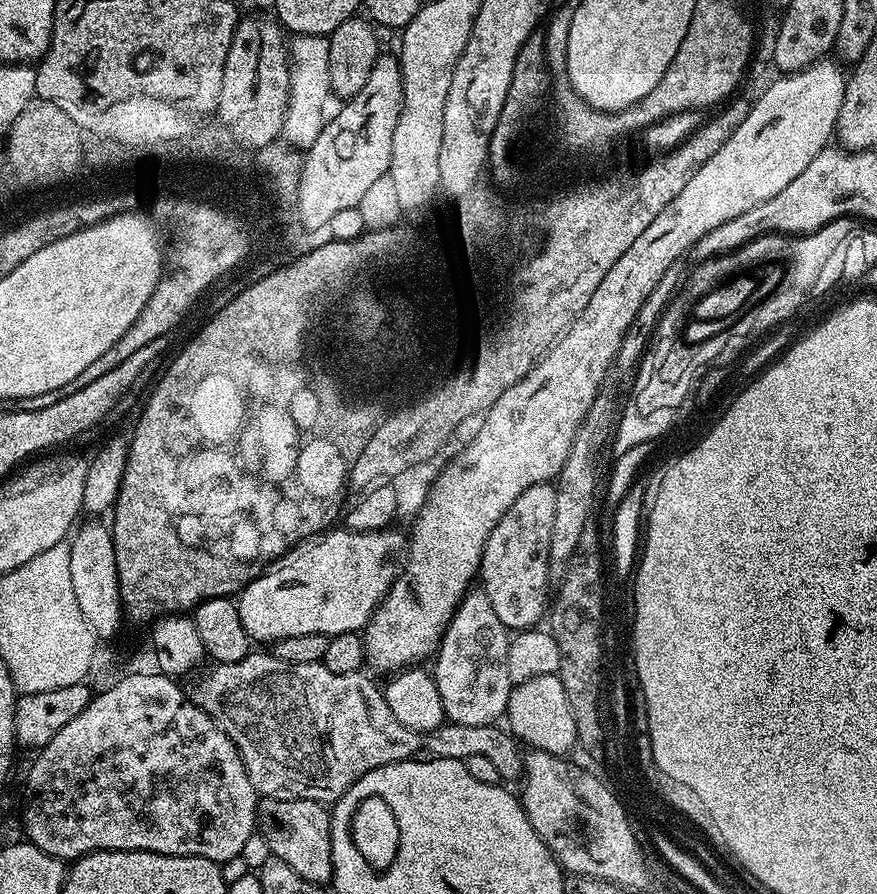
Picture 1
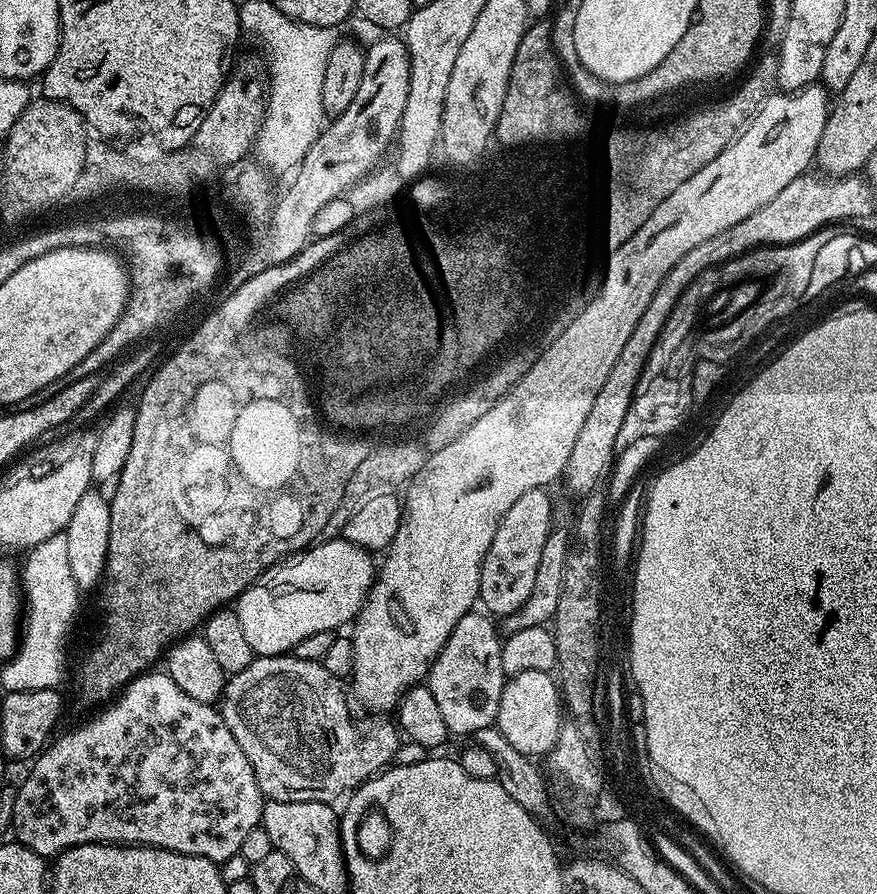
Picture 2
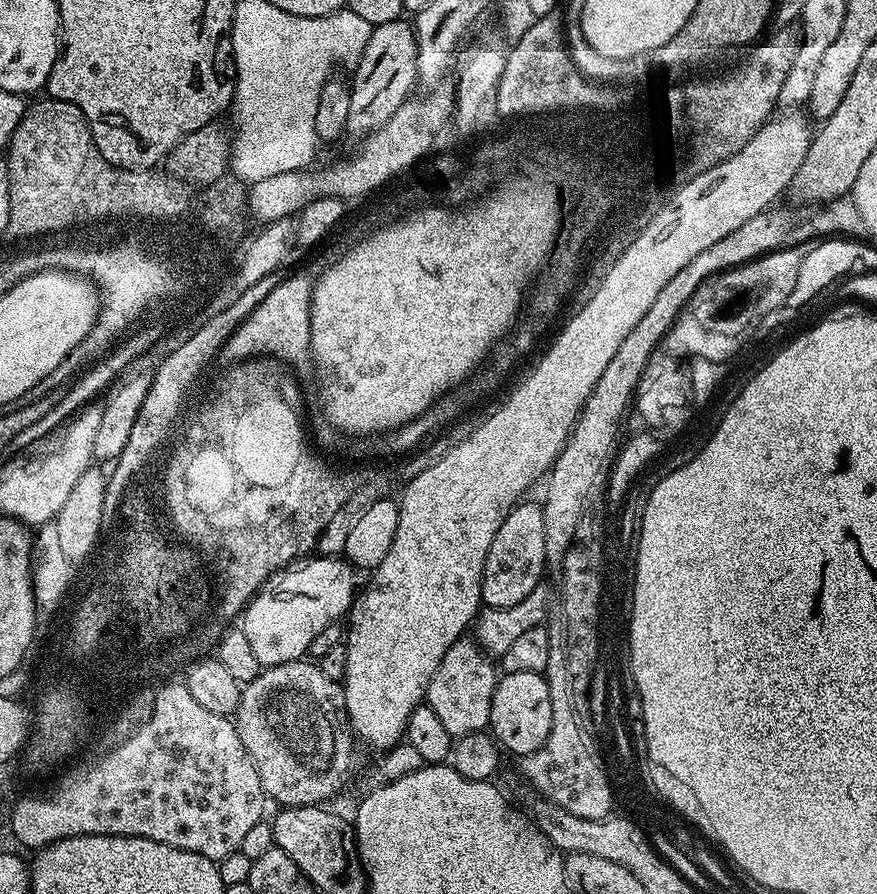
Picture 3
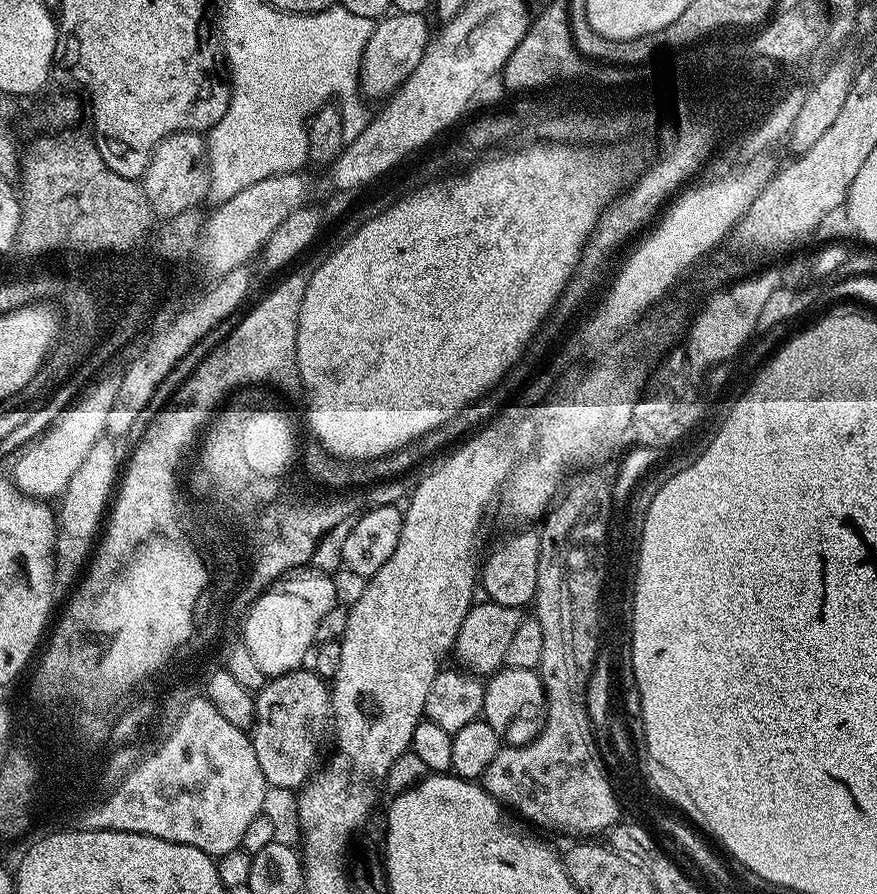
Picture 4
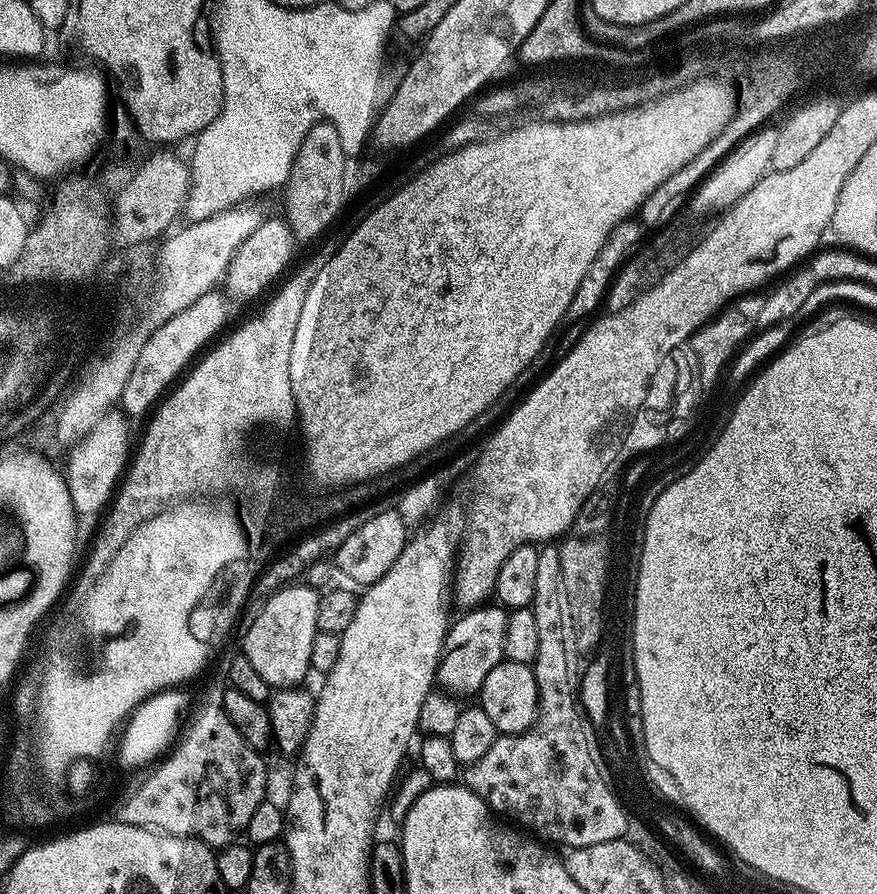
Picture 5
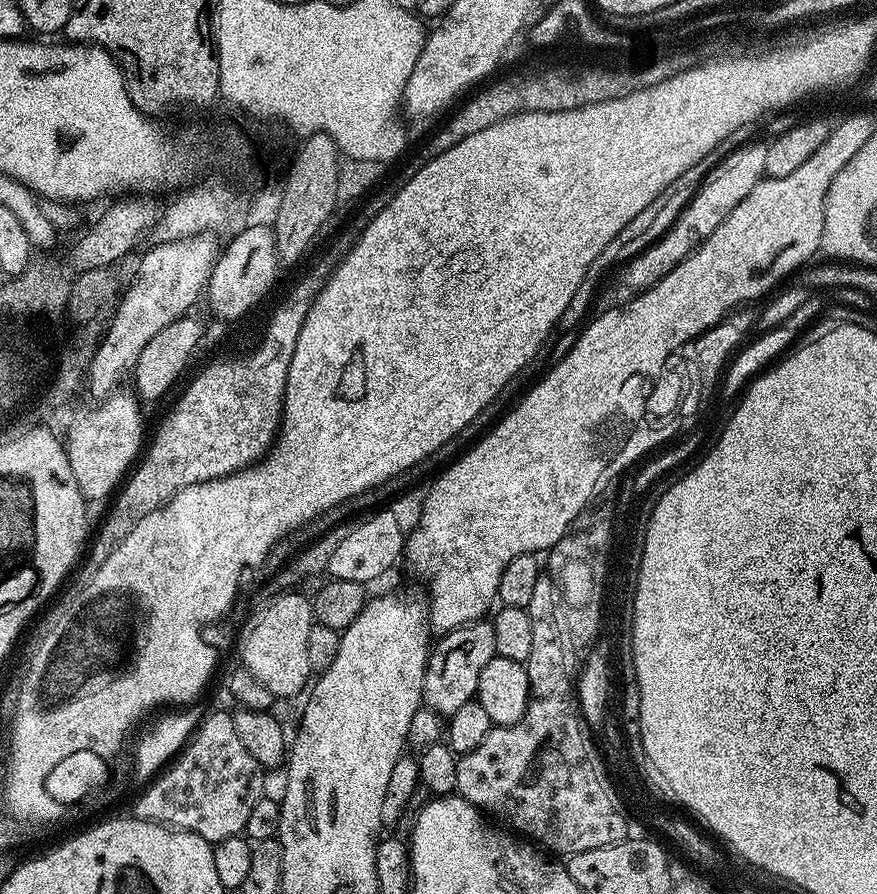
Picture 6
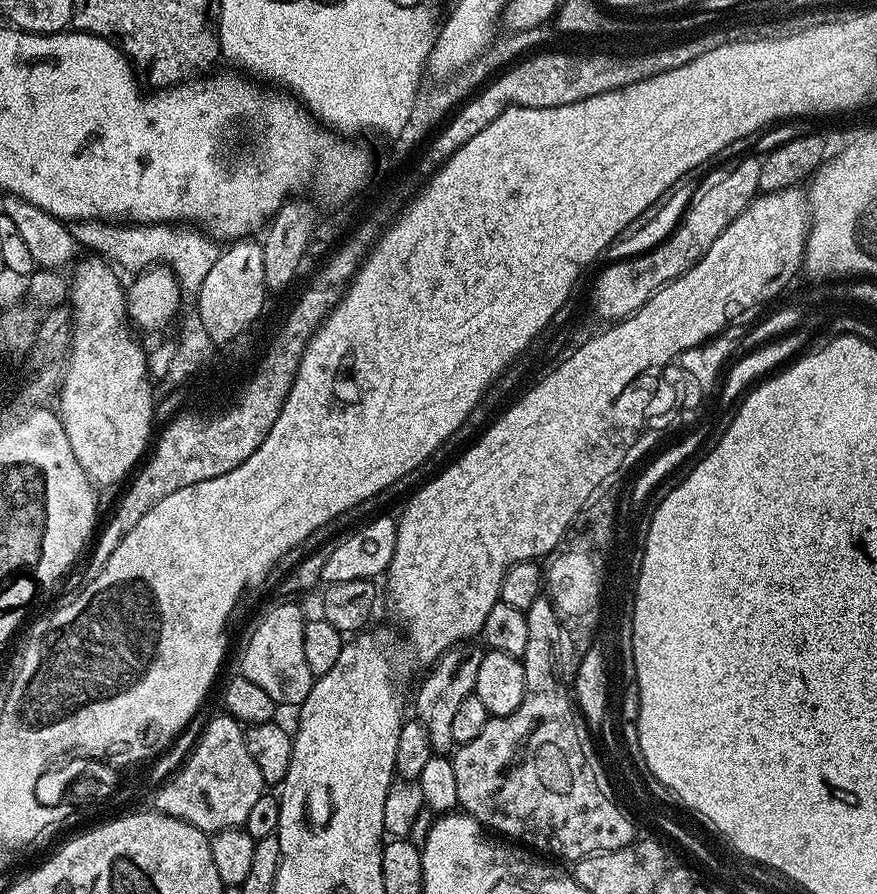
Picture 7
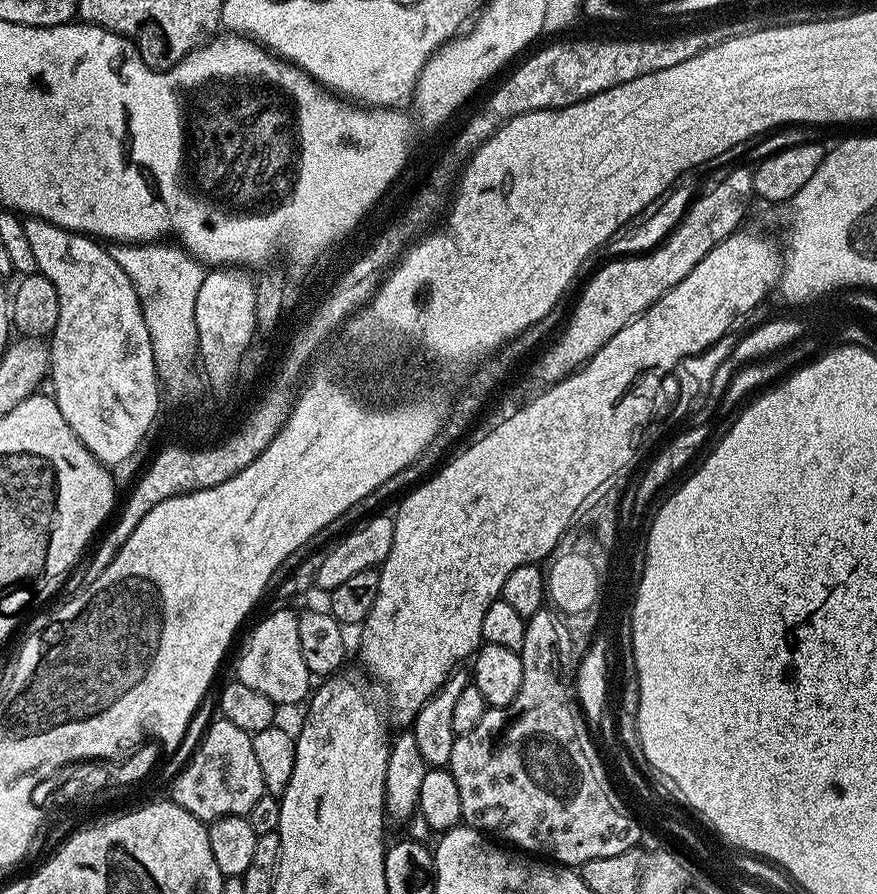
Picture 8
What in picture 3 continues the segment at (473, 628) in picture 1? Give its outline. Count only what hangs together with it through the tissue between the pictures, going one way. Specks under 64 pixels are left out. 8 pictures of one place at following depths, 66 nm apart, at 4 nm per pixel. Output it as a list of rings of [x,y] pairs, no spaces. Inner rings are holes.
[[[461,638],[446,650],[446,658],[438,662],[438,670],[434,670],[434,678],[430,678],[426,702],[453,738],[482,732],[488,728],[490,702],[494,698],[497,679],[498,668],[493,657],[475,639]]]

